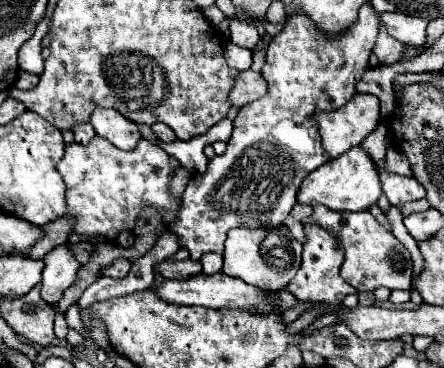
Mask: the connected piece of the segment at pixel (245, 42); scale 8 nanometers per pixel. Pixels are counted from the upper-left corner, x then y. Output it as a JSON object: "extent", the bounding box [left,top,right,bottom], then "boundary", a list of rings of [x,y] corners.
{"extent":[229,18,260,49],"boundary":[[[232,18],[232,23],[229,25],[230,29],[230,41],[238,47],[244,47],[244,49],[254,49],[260,35],[256,31],[256,27],[252,25],[246,25],[242,21],[236,21],[235,18]]]}

